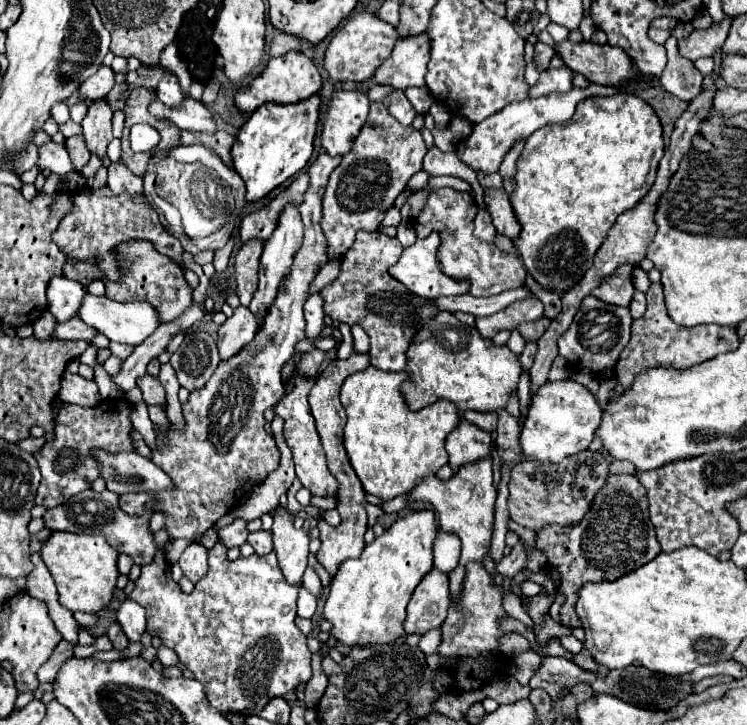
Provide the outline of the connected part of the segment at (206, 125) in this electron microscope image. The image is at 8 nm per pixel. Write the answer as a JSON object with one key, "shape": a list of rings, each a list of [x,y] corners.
{"shape":[[[187,97],[185,99],[185,105],[181,105],[177,109],[169,109],[169,107],[161,105],[159,99],[155,99],[151,103],[149,111],[155,117],[163,117],[163,119],[173,121],[179,129],[185,129],[185,131],[207,133],[207,135],[217,133],[217,123],[215,123],[211,111],[201,101],[195,101],[191,97]]]}

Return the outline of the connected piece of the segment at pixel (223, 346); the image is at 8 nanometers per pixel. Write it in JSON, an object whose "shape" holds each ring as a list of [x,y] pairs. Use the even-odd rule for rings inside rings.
{"shape":[[[237,307],[235,313],[219,327],[219,353],[221,359],[229,359],[237,349],[245,347],[261,327],[261,317],[257,317],[249,307]]]}

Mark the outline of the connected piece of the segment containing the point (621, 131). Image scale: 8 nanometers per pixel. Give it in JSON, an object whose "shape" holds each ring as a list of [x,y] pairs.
{"shape":[[[615,93],[615,95],[607,95],[607,97],[589,97],[579,101],[573,117],[565,123],[551,123],[551,125],[543,125],[541,129],[537,129],[533,133],[533,137],[527,139],[527,145],[521,153],[521,161],[517,163],[517,177],[515,177],[515,191],[511,195],[513,201],[513,209],[517,211],[517,219],[521,221],[521,239],[515,241],[521,257],[523,257],[523,265],[525,269],[537,279],[539,285],[543,285],[545,289],[555,289],[561,291],[565,289],[565,285],[575,285],[581,281],[581,277],[587,273],[587,269],[593,265],[593,257],[597,253],[597,249],[601,247],[601,243],[605,241],[609,229],[615,225],[617,217],[631,209],[653,185],[655,181],[655,173],[657,173],[657,165],[661,161],[665,153],[665,143],[663,143],[663,127],[661,121],[657,117],[657,113],[653,111],[653,107],[643,101],[641,97],[637,97],[635,93]]]}

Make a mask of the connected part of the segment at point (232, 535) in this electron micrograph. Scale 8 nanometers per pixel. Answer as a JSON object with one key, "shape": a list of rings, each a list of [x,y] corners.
{"shape":[[[235,519],[231,525],[223,527],[219,531],[219,539],[225,541],[227,547],[241,547],[247,541],[247,521],[245,519]]]}

